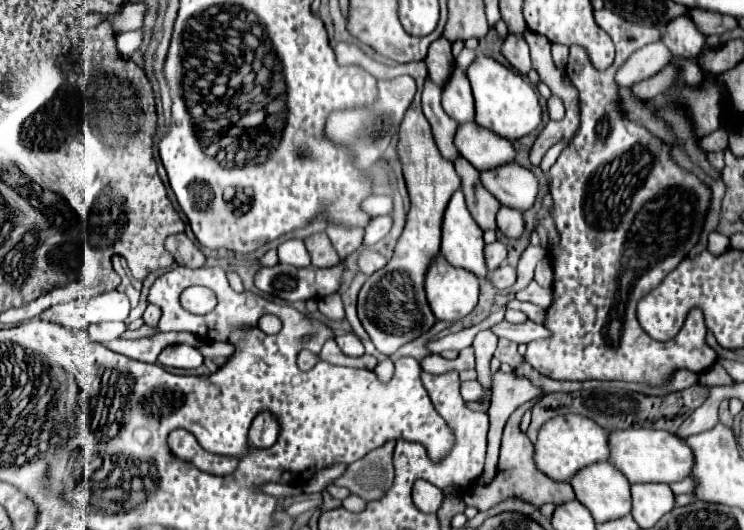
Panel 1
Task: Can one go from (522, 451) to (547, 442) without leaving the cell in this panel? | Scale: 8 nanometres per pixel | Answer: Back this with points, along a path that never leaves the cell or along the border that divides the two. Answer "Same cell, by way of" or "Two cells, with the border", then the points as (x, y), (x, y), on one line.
Two cells, with the border (534, 443), (533, 461), (536, 468), (552, 480), (569, 482)

